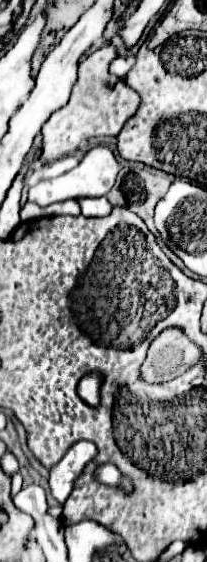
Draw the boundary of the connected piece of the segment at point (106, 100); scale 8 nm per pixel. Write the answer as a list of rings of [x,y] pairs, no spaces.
[[[103,46],[95,50],[89,58],[79,64],[77,82],[73,86],[69,102],[53,112],[41,128],[41,162],[49,164],[73,150],[77,150],[85,140],[93,136],[107,136],[107,130],[115,130],[115,134],[123,128],[125,120],[135,114],[139,108],[139,96],[131,88],[127,88],[123,78],[117,78],[107,72],[109,62],[115,58],[113,46]]]

